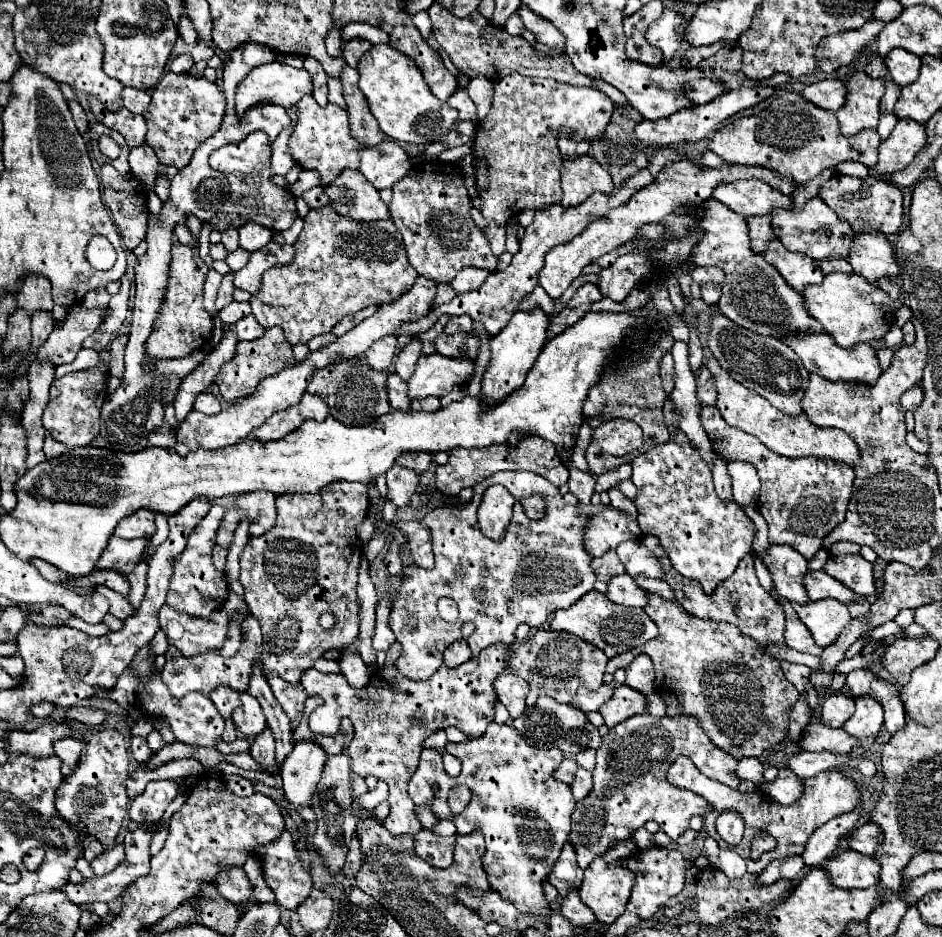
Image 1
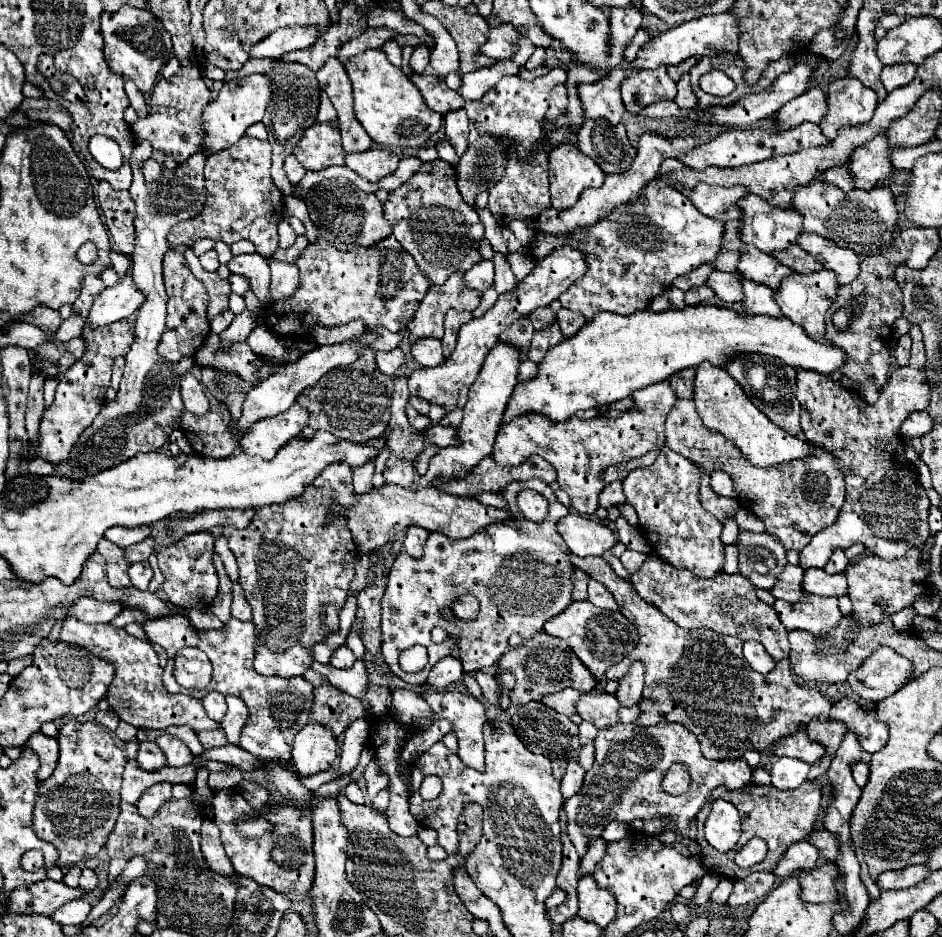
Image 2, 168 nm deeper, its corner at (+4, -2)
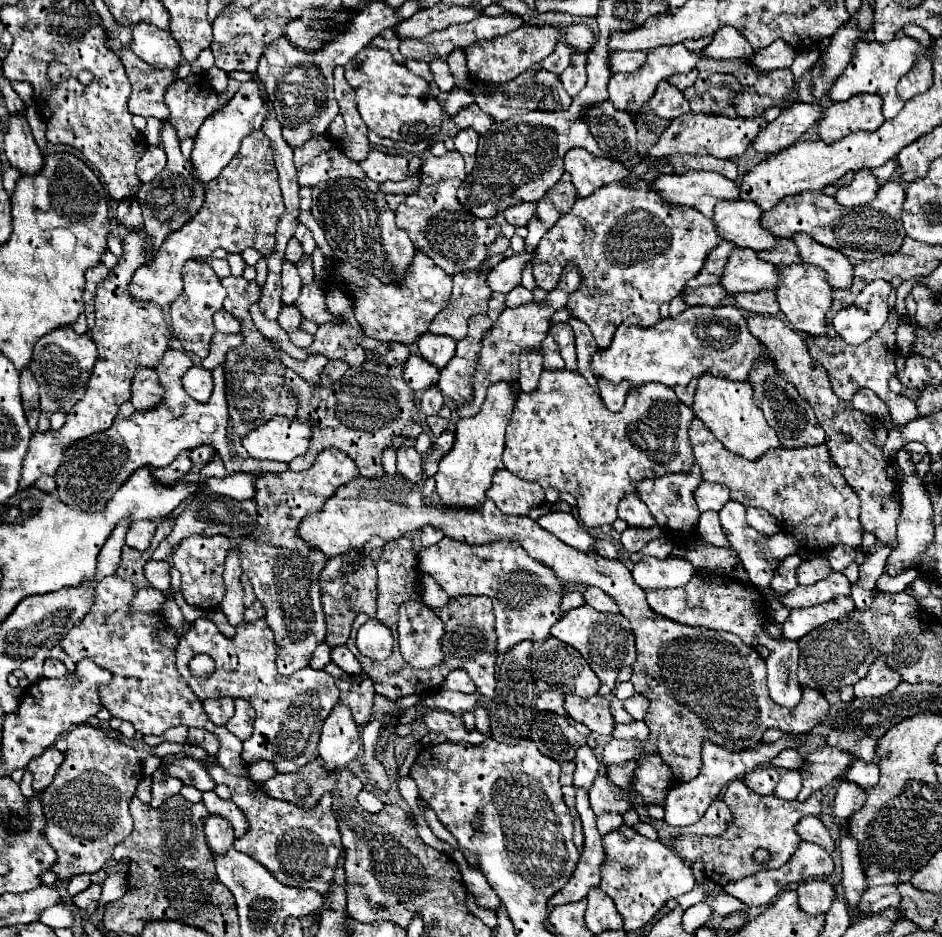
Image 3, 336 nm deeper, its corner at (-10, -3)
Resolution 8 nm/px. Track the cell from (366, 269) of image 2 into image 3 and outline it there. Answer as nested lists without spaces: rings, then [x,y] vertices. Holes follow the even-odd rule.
[[[416,252],[414,262],[408,266],[408,278],[402,280],[400,286],[382,284],[372,274],[364,274],[362,270],[352,268],[350,264],[328,262],[328,284],[342,286],[350,298],[354,298],[354,316],[364,330],[366,336],[382,340],[382,342],[402,342],[412,344],[426,330],[434,316],[446,308],[452,292],[452,278],[442,272],[424,252]]]

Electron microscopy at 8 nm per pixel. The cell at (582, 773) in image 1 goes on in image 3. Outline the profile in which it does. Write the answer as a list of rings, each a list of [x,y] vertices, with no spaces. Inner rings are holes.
[[[580,746],[576,750],[574,764],[576,764],[574,786],[590,790],[590,784],[594,782],[594,778],[598,776],[598,770],[600,770],[600,762],[598,762],[596,754],[592,752],[592,748],[590,746]]]

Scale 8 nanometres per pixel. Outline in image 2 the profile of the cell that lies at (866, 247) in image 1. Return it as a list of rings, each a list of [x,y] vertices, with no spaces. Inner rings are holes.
[[[802,233],[798,245],[812,253],[826,269],[834,271],[840,285],[852,283],[860,275],[860,257],[850,249],[836,247],[834,243],[830,243],[830,239],[824,239],[822,235]]]

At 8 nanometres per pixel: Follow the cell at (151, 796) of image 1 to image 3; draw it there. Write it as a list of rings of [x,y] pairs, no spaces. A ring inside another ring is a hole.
[[[154,772],[152,774],[152,806],[158,808],[166,798],[178,794],[182,788],[182,782],[174,776],[166,776],[166,772]]]

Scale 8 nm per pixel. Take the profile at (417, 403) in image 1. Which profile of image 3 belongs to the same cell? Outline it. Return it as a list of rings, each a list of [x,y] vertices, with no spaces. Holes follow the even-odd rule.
[[[430,386],[424,390],[422,394],[422,400],[420,400],[420,410],[426,414],[426,416],[434,416],[438,414],[438,410],[442,408],[444,404],[444,396],[440,392],[438,386]]]

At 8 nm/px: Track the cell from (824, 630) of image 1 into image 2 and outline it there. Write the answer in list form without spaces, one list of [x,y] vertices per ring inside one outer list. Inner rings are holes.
[[[808,595],[798,603],[788,603],[778,599],[774,603],[774,609],[788,631],[804,629],[814,635],[820,635],[836,629],[838,623],[842,621],[842,613],[838,609],[836,597]]]

